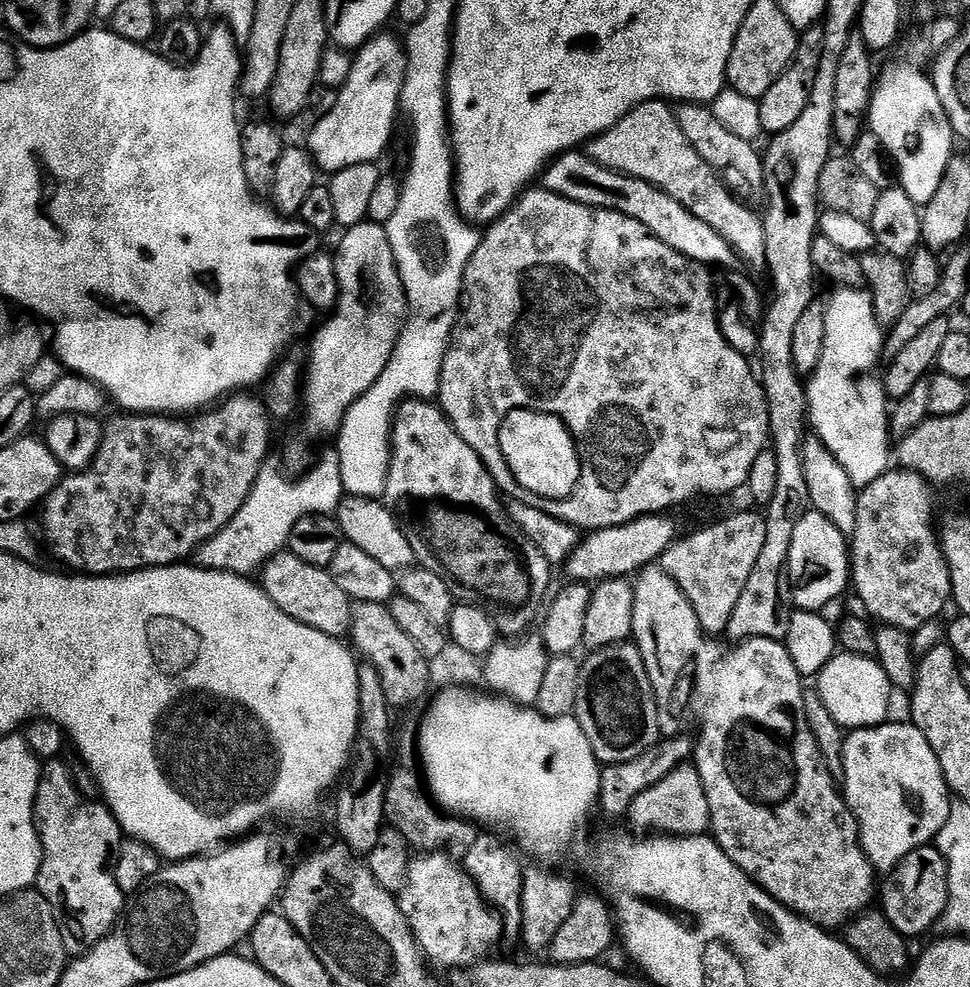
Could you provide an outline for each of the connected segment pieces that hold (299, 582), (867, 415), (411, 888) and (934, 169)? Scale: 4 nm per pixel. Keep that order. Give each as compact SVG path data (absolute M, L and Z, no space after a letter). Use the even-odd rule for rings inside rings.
M287 550L280 552L277 556L271 556L264 563L262 569L262 587L264 592L290 618L310 626L327 636L344 638L352 630L352 609L354 602L334 582L331 571L318 566L310 566L302 562L293 552Z
M837 287L832 297L827 297L824 317L826 318L826 342L822 350L822 362L813 370L807 381L808 418L815 435L842 462L842 470L850 474L850 482L859 490L870 486L876 479L889 471L888 440L890 441L890 401L884 393L883 383L868 384L868 375L882 360L885 329L878 322L876 311L872 305L872 294L864 288ZM867 396L876 396L876 408L872 404L864 404Z
M437 850L420 854L411 861L408 870L408 881L398 893L400 909L408 920L414 938L420 944L420 951L433 965L440 968L465 968L487 961L493 955L492 951L500 944L506 925L501 913L486 899L475 880L459 863L451 860L453 857L447 851Z
M908 64L890 69L885 76L883 73L874 89L866 120L870 131L882 142L894 168L896 163L900 171L899 187L904 188L916 204L928 204L938 191L942 174L946 174L946 166L954 155L954 133L929 73Z

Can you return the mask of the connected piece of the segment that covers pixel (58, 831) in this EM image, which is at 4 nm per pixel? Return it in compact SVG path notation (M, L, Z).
M60 758L46 760L43 761L40 770L40 781L38 782L38 790L36 791L36 833L40 835L40 845L44 851L44 865L40 867L40 877L36 880L35 887L52 904L54 918L58 922L60 933L62 934L64 949L73 957L78 957L83 956L85 952L89 952L94 946L98 946L98 942L102 942L102 938L106 938L112 932L121 919L126 907L126 893L120 889L118 882L114 878L114 861L122 843L122 829L107 804L101 802L99 799L96 799L97 801L88 800L92 798L89 798L77 788L71 767L67 763L63 764L64 762Z

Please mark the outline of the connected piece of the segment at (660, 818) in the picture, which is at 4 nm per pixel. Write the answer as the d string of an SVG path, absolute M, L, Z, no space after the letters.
M691 763L675 768L662 782L650 786L634 800L630 821L636 828L645 828L648 834L665 836L702 836L711 829L714 813L700 771Z

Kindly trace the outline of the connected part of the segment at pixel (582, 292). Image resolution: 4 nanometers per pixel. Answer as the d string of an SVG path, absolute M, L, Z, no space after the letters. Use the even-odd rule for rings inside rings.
M547 190L539 191L525 191L503 216L487 225L486 231L481 235L478 250L474 250L466 266L464 295L442 362L438 397L440 409L448 416L454 430L458 430L470 450L474 450L474 454L482 458L486 470L490 470L497 488L505 497L526 506L534 506L538 510L546 510L546 514L554 514L554 518L573 524L581 530L622 526L640 516L667 513L672 510L668 508L676 508L695 496L724 496L727 492L743 489L750 478L754 460L770 444L766 394L757 369L748 365L751 364L749 357L738 354L738 350L734 350L734 346L730 346L730 342L726 342L722 334L720 312L716 308L716 284L708 273L709 269L678 254L678 250L654 238L654 234L650 234L650 230L646 230L642 222L626 214L579 204ZM515 408L531 408L557 416L573 436L582 463L581 478L577 488L564 500L544 498L526 490L506 462L502 447L499 446L499 428L504 416Z

